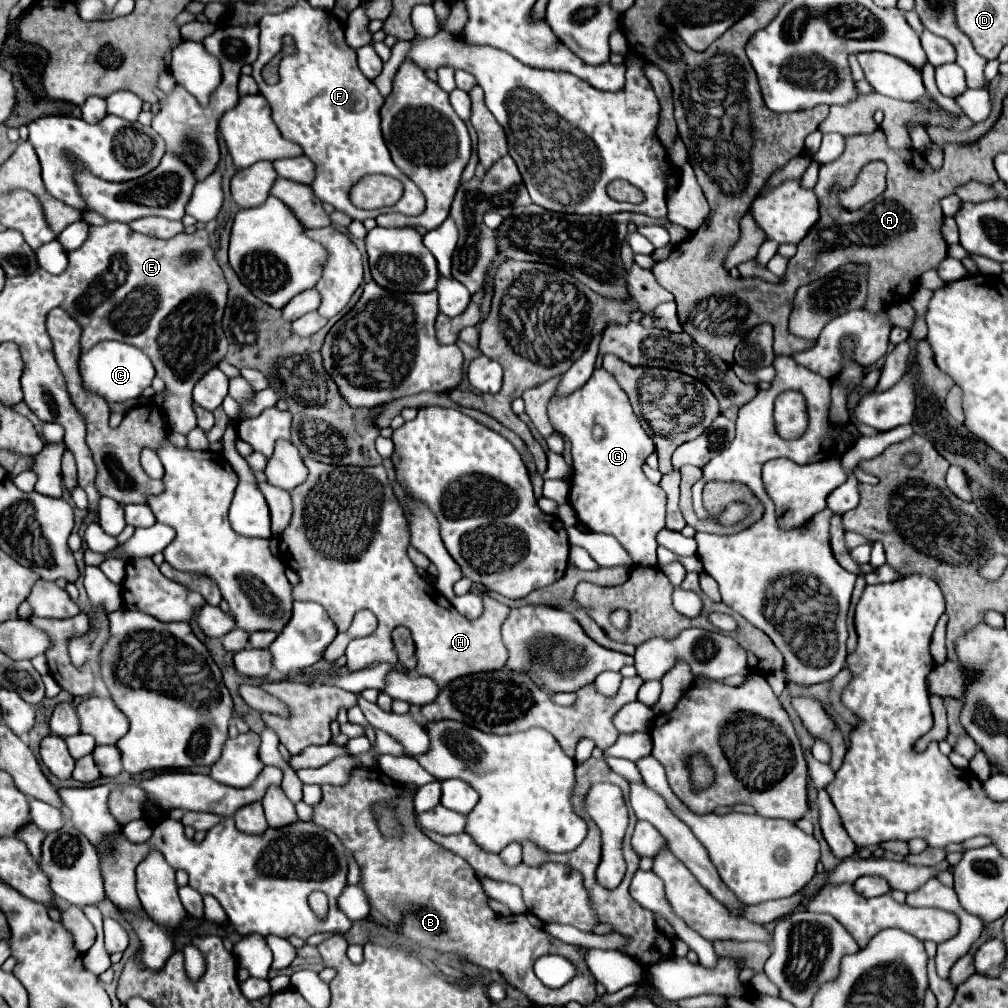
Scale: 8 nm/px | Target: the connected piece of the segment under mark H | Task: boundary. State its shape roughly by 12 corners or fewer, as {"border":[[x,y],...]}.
{"border":[[304,458],[280,558],[294,600],[340,632],[346,668],[396,662],[448,686],[500,670],[510,608],[468,620],[420,578],[384,466]]}

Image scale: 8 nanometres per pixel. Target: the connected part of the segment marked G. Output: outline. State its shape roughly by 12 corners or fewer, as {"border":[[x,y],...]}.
{"border":[[604,368],[550,398],[572,444],[570,506],[656,566],[656,448]]}

